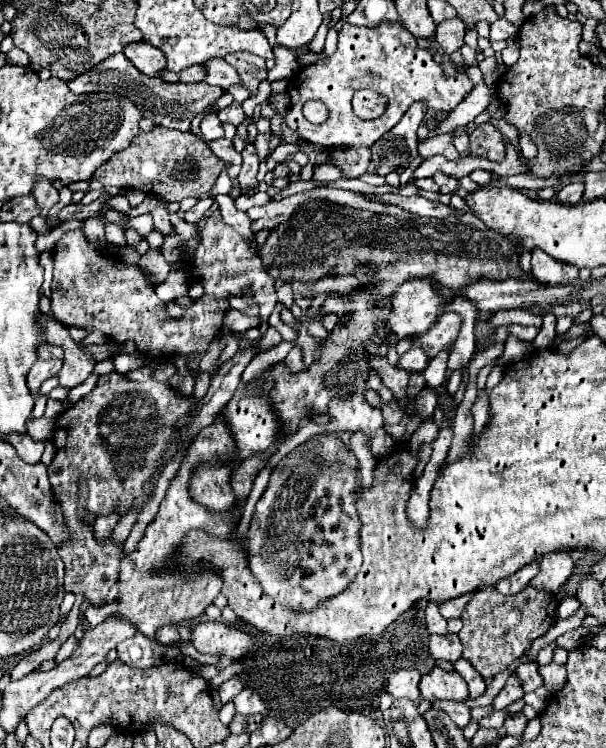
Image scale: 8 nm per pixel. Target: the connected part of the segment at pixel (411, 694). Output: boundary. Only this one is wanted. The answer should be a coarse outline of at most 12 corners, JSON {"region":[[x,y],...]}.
{"region":[[402,669],[390,675],[386,691],[396,699],[418,701],[420,673]]}

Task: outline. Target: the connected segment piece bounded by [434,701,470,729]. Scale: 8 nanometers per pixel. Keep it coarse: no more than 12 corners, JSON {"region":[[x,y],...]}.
{"region":[[436,701],[436,709],[464,729],[470,721],[470,709],[464,703]]}

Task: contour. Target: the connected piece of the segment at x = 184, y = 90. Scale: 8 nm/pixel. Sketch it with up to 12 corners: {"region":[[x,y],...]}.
{"region":[[122,53],[70,79],[74,95],[126,95],[166,129],[222,95],[208,83],[142,75]]}

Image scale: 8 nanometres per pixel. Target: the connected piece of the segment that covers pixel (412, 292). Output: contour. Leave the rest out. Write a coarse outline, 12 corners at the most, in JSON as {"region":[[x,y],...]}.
{"region":[[432,277],[394,291],[384,321],[398,341],[428,331],[446,301]]}

